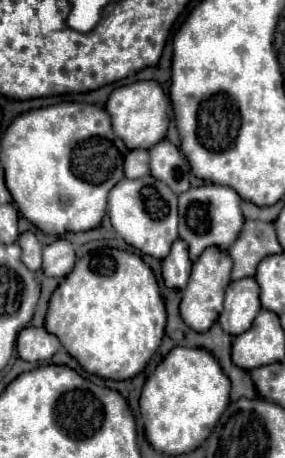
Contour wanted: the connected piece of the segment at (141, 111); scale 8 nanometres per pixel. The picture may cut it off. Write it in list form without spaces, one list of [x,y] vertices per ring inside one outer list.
[[[152,80],[120,86],[110,94],[106,102],[106,112],[112,116],[112,128],[116,130],[116,136],[122,138],[130,150],[136,148],[150,150],[152,146],[156,146],[160,140],[166,138],[170,122],[166,108],[168,108],[168,98],[160,88],[160,84]]]

